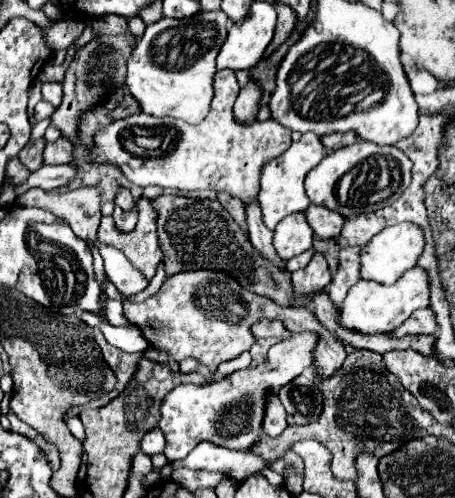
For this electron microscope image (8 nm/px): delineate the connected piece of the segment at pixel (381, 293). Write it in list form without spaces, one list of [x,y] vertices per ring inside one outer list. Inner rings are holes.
[[[420,267],[408,269],[402,273],[394,285],[378,285],[374,281],[358,281],[346,293],[342,305],[338,305],[338,325],[366,335],[390,333],[402,325],[416,309],[428,307],[428,275]]]

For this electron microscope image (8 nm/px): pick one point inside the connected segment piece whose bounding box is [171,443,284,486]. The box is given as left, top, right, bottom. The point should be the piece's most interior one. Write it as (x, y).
(237, 465)

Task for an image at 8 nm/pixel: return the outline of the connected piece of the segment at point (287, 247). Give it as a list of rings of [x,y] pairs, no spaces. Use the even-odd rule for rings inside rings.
[[[294,213],[284,217],[276,231],[274,231],[274,239],[272,245],[278,253],[278,257],[282,261],[288,261],[300,253],[304,253],[306,249],[312,249],[312,229],[306,223],[304,213]]]

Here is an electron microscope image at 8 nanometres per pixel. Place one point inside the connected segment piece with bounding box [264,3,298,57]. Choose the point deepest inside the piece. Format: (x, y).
(287, 19)

